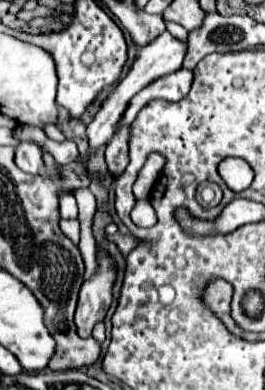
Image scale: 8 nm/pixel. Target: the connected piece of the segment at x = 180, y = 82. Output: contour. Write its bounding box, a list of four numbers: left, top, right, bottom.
[117,69,193,129]

